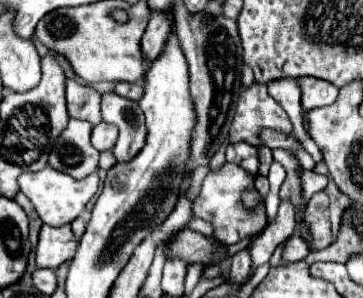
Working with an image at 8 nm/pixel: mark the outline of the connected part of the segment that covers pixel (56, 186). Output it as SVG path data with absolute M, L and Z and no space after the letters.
M46 166L38 172L26 172L18 178L20 192L28 196L28 200L34 204L40 220L50 226L64 226L70 224L74 218L80 216L80 212L86 208L88 200L98 190L98 174L90 174L84 180L74 180L68 174L62 174L54 170L52 166Z

